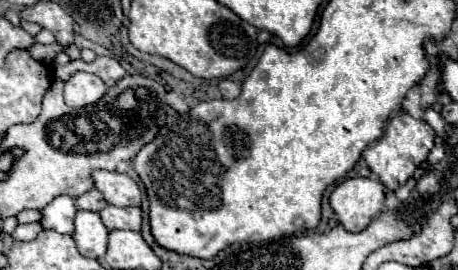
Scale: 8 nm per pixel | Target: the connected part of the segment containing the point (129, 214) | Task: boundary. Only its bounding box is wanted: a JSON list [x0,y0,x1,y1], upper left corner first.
[99,205,141,231]

